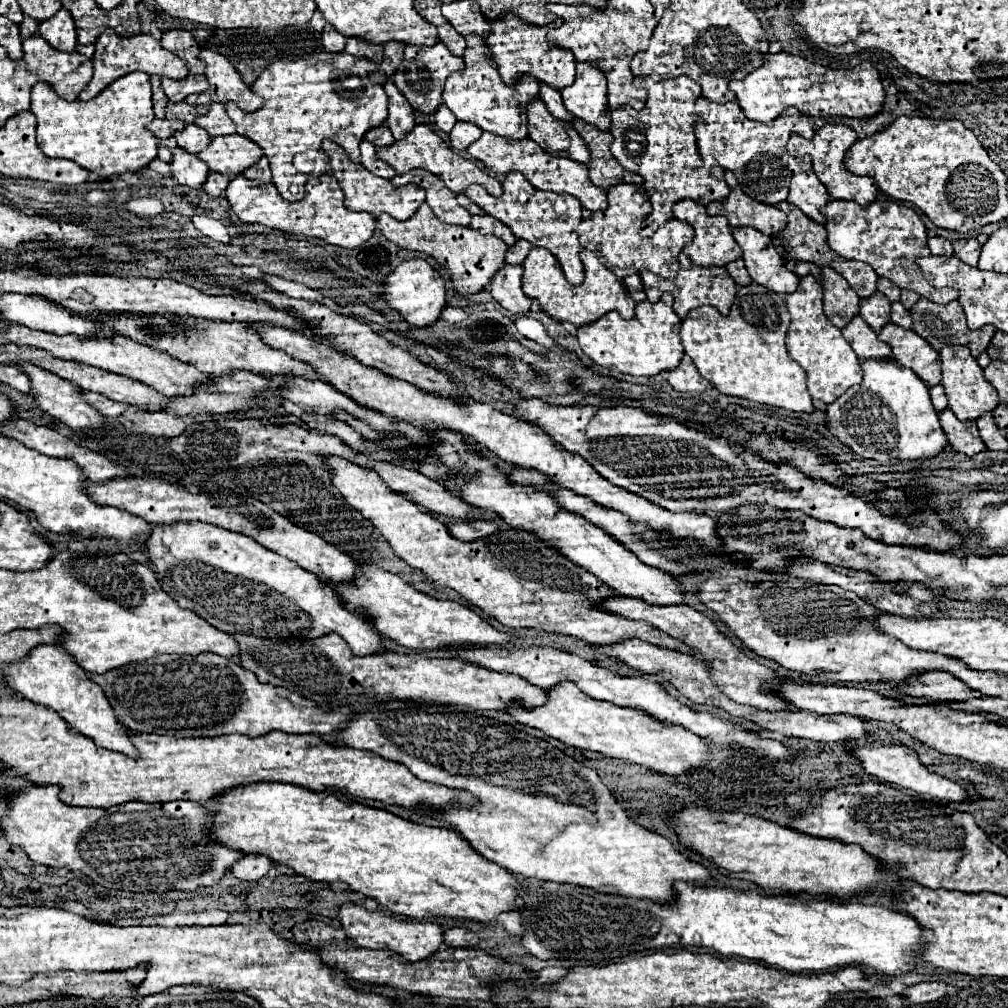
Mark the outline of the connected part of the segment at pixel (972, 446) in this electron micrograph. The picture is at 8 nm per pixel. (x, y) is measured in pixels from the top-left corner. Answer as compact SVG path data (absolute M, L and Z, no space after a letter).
M946 408L946 410L940 412L940 422L942 422L942 428L944 428L946 436L948 436L948 442L952 444L952 448L956 452L964 452L966 456L974 456L976 452L986 450L974 420L962 422L962 420L958 420L954 416L954 412L950 412Z

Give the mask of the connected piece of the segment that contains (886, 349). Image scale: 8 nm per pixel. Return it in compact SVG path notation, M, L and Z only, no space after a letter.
M854 316L848 326L842 328L842 336L852 346L858 358L890 358L892 350L888 344L878 340L876 332L864 322L862 316Z

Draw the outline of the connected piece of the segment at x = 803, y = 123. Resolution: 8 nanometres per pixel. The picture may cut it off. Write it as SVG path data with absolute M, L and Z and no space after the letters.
M726 102L712 106L712 110L708 114L702 114L700 118L702 122L694 124L700 156L706 158L706 154L710 154L722 168L732 170L740 182L740 188L758 202L776 204L786 200L792 174L810 170L808 162L796 160L786 152L786 142L792 132L804 138L814 136L810 118L796 108L786 108L784 114L770 120L768 124L762 124L748 120L736 102Z

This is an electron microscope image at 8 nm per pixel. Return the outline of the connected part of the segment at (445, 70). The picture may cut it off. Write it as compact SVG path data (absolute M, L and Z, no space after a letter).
M436 42L430 48L426 48L426 46L406 46L402 66L398 66L398 70L390 76L390 80L406 96L406 100L410 102L410 106L414 110L434 112L442 102L440 94L442 94L442 86L444 86L446 78L452 72L462 70L462 66L464 66L464 60L460 56L450 54L450 50L442 42Z

